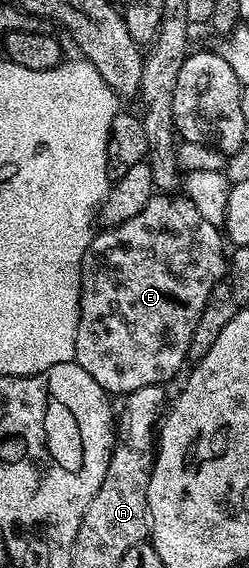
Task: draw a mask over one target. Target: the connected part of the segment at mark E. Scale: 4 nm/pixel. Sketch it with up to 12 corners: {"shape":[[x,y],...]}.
{"shape":[[156,193],[93,234],[76,362],[167,384],[226,275],[225,236]]}

